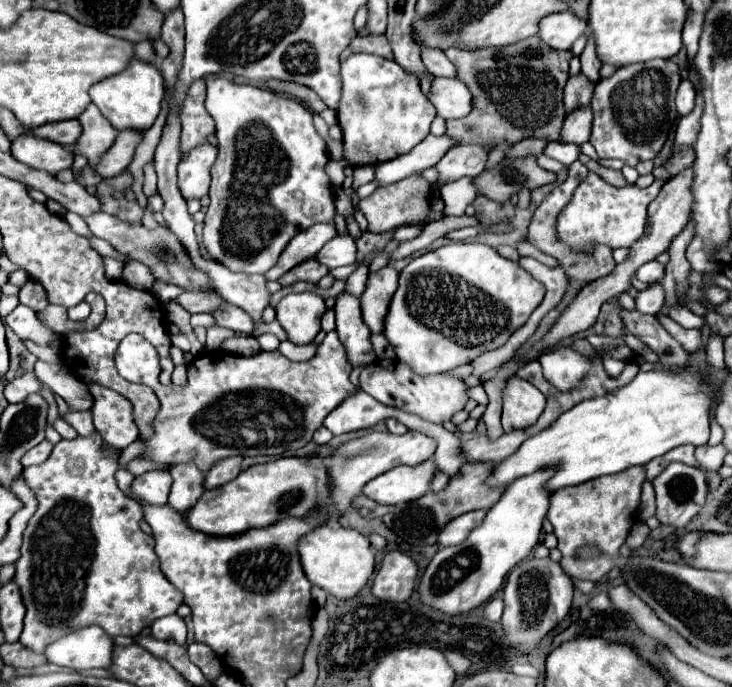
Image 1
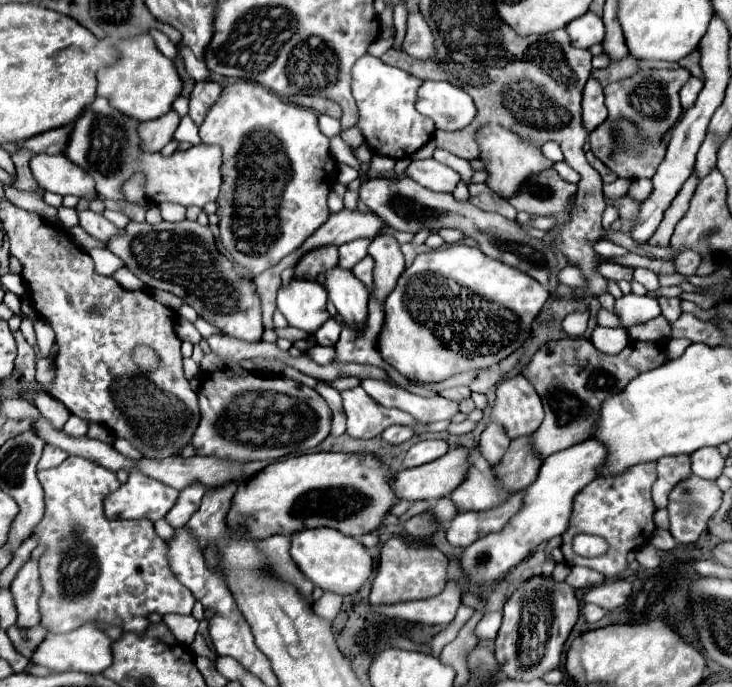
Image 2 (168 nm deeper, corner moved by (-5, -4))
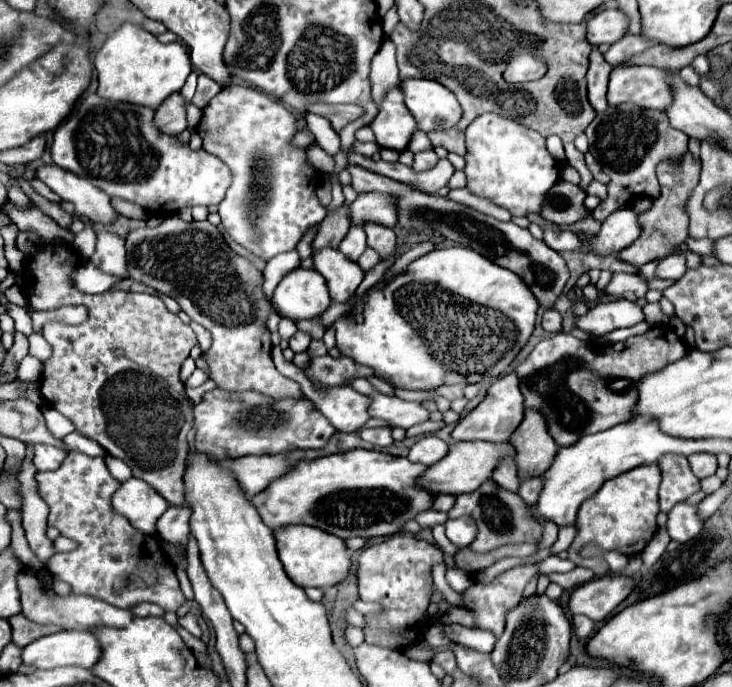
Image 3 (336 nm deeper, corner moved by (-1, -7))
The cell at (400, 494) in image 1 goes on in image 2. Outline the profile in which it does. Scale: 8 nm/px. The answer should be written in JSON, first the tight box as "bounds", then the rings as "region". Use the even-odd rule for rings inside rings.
{"bounds":[393,447,473,499],"region":[[[457,447],[447,451],[441,459],[421,467],[403,469],[393,479],[393,489],[399,499],[441,499],[459,487],[469,469],[469,455],[473,449]]]}

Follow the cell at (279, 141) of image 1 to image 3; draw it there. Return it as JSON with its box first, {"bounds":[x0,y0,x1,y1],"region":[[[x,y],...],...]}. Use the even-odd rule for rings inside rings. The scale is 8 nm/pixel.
{"bounds":[197,84,327,260],"region":[[[241,84],[225,86],[203,110],[197,134],[203,140],[203,148],[209,154],[219,156],[231,170],[231,186],[219,204],[219,216],[225,232],[251,254],[261,260],[271,260],[273,256],[295,250],[303,238],[303,230],[319,224],[326,216],[327,210],[321,206],[315,183],[320,183],[319,172],[307,160],[307,148],[295,146],[291,140],[297,134],[299,118],[287,110],[279,100]]]}

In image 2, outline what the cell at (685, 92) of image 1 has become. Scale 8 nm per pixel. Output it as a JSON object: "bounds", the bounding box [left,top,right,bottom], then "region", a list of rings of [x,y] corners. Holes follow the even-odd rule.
{"bounds":[681,75,703,109],"region":[[[691,75],[689,81],[681,89],[681,105],[683,105],[683,109],[693,107],[693,103],[695,103],[695,99],[697,99],[697,95],[699,95],[701,89],[703,89],[703,79]]]}

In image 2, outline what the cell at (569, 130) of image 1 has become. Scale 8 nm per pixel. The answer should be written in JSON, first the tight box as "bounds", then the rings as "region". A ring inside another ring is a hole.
{"bounds":[583,77,607,131],"region":[[[589,77],[583,91],[583,123],[587,131],[601,125],[607,119],[607,107],[603,103],[603,87],[595,77]]]}

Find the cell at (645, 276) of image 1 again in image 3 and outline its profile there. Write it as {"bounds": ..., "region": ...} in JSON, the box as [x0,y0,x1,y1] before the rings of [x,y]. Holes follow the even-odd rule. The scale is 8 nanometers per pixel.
{"bounds":[605,274,649,298],"region":[[[613,274],[609,286],[605,288],[605,294],[611,294],[611,296],[623,296],[625,292],[635,292],[639,298],[643,298],[649,290],[649,284],[647,280],[641,276],[641,274]]]}

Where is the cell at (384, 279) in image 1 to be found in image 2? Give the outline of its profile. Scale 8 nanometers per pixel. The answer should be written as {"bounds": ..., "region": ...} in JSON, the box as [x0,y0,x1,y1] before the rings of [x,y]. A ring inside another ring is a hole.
{"bounds":[369,235,405,303],"region":[[[377,235],[369,245],[369,255],[375,259],[375,283],[371,291],[383,303],[405,269],[403,253],[393,235]]]}

